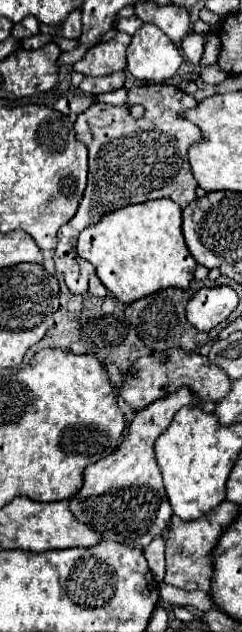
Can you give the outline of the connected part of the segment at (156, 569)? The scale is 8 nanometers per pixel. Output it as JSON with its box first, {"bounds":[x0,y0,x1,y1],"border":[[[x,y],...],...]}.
{"bounds":[144,536,164,582],"border":[[[156,536],[146,548],[144,548],[144,556],[148,560],[148,566],[156,578],[156,582],[162,582],[164,578],[164,538],[162,536]]]}

